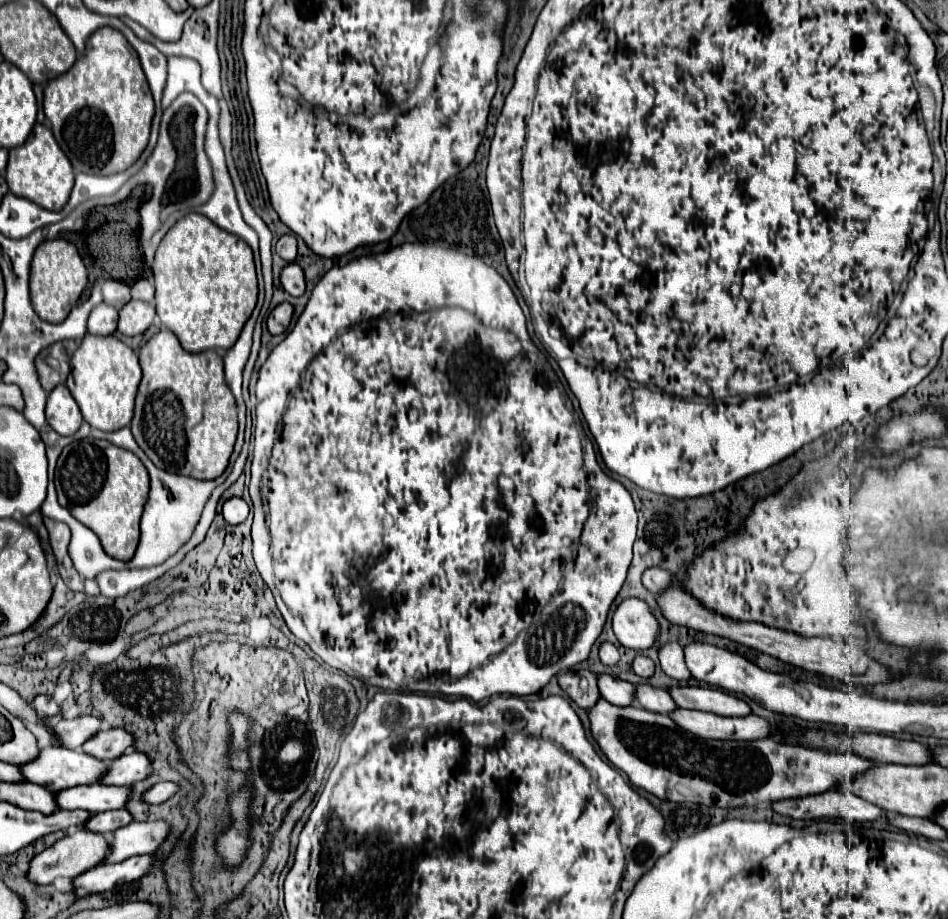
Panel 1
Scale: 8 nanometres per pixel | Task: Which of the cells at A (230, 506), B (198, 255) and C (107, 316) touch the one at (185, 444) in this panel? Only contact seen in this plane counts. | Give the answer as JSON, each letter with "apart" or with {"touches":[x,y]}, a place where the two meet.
{"A":"apart","B":{"touches":[181,343]},"C":"apart"}

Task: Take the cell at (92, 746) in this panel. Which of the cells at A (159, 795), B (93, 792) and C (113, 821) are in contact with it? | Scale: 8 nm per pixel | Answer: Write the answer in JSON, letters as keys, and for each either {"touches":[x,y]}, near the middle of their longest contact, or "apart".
{"A":"apart","B":"apart","C":"apart"}

